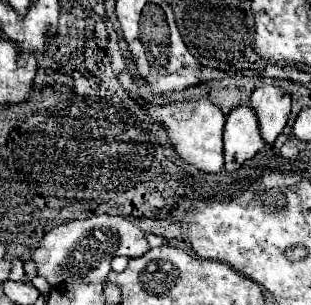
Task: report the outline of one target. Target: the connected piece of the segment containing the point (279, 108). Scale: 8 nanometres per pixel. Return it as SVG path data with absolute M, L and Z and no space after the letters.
M275 85L257 87L251 95L251 107L257 113L265 143L273 143L283 131L291 113L291 95Z

